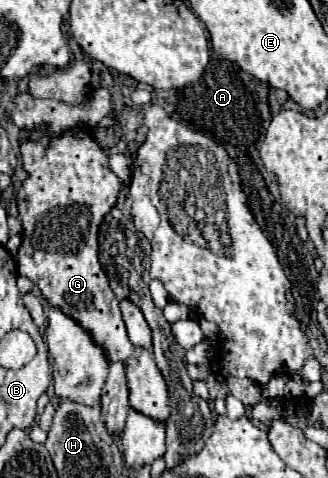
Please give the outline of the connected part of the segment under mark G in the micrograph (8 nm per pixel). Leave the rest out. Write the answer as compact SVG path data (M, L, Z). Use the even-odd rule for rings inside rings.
M71 134L25 142L21 144L21 158L29 178L17 192L17 206L23 224L23 242L17 254L19 274L37 284L51 306L77 318L77 322L93 334L93 340L105 348L111 362L125 362L131 408L165 422L169 416L165 380L155 366L153 354L129 342L119 300L109 290L109 282L97 258L99 224L115 206L119 194L119 178L111 172L109 158L93 136L77 140Z

